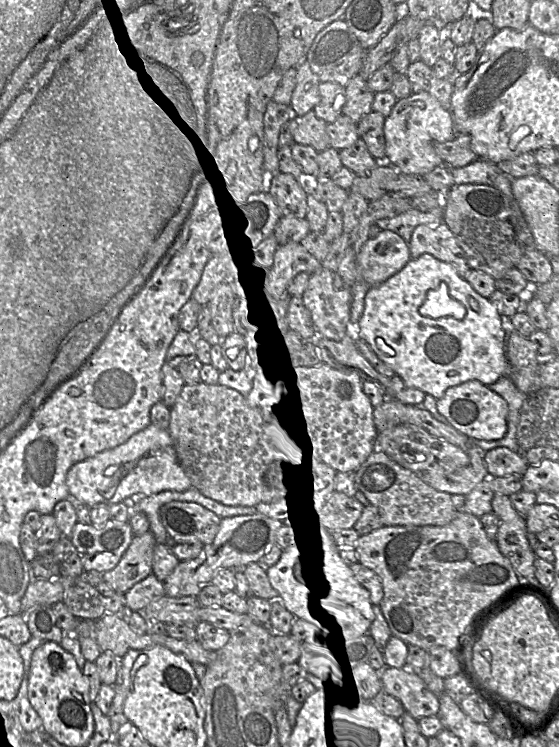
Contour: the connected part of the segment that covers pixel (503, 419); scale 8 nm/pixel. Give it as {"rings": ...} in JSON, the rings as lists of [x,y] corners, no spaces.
{"rings":[[[470,380],[450,387],[444,396],[437,400],[438,412],[458,432],[476,440],[499,440],[507,431],[507,402],[488,386],[477,380]]]}

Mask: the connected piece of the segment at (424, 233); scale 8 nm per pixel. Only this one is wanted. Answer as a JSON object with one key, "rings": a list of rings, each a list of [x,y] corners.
{"rings":[[[444,222],[434,226],[416,227],[408,245],[411,259],[429,254],[452,265],[462,278],[465,278],[470,270],[463,250]]]}

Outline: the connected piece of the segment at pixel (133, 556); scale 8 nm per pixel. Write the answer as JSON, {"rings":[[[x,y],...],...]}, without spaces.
{"rings":[[[150,530],[134,537],[117,566],[103,573],[103,579],[116,593],[124,594],[136,583],[152,574],[156,545],[156,539]]]}

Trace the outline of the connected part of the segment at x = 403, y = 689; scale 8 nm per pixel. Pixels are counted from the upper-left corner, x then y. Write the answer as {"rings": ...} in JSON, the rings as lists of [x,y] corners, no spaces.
{"rings":[[[387,666],[381,671],[381,680],[384,691],[396,697],[416,720],[438,716],[439,696],[428,689],[418,671]]]}

